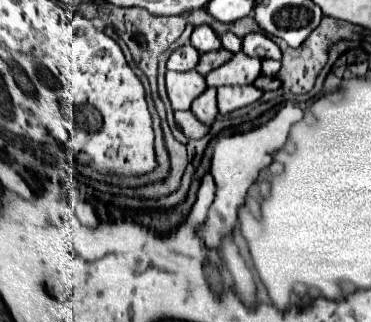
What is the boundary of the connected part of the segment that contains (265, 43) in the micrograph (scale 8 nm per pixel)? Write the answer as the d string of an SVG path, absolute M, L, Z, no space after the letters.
M248 33L244 37L244 53L258 59L280 59L278 45L264 33Z

